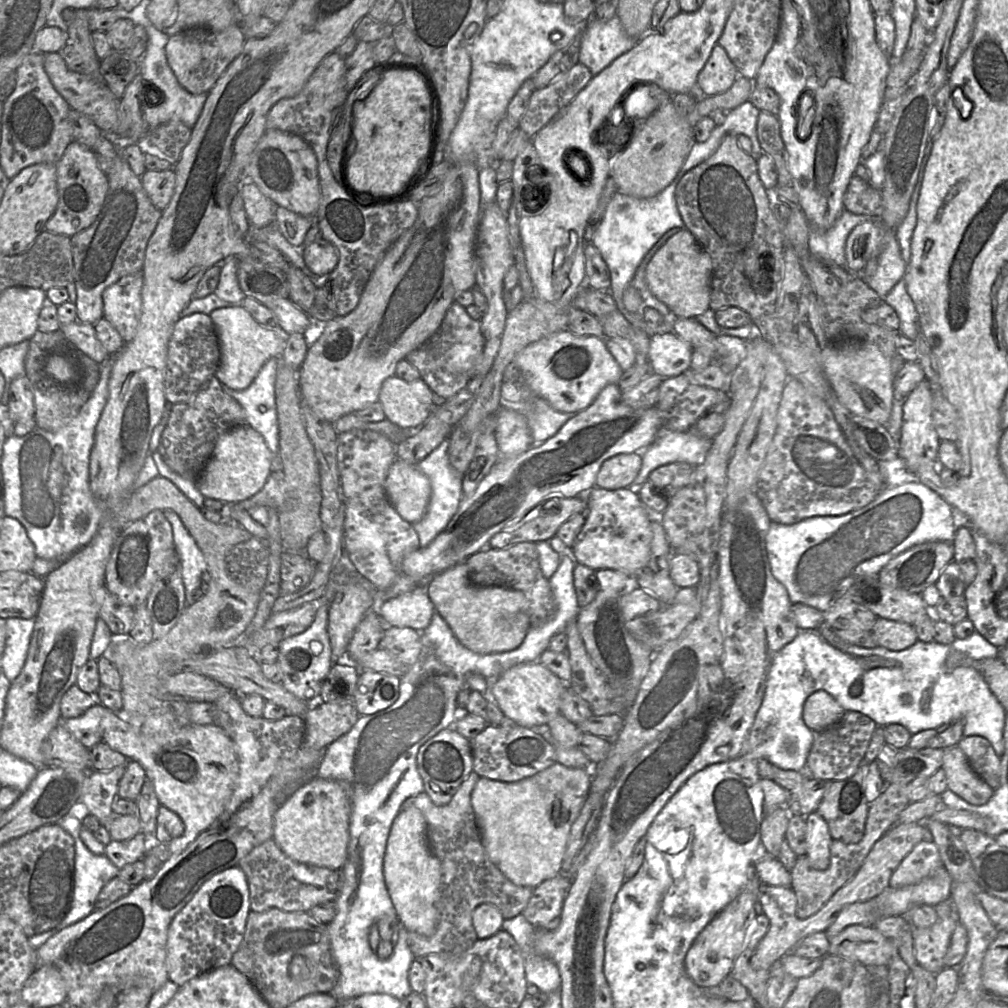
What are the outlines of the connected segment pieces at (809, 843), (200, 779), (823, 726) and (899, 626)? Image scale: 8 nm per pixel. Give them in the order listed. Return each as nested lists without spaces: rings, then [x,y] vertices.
[[[813,812],[805,816],[806,822],[806,857],[812,868],[825,870],[830,862],[830,843],[832,837],[825,820]]]
[[[109,712],[101,725],[102,741],[113,750],[123,754],[128,760],[139,762],[147,779],[151,780],[154,785],[160,805],[175,812],[183,821],[184,833],[168,844],[172,855],[181,853],[200,833],[209,829],[218,820],[230,800],[239,776],[239,760],[232,739],[219,726],[193,723],[179,727],[171,733],[147,736],[139,727],[132,725],[123,715],[115,712]]]
[[[816,691],[805,701],[802,718],[814,733],[820,733],[839,722],[845,714],[844,708],[826,691]]]
[[[878,617],[871,630],[880,647],[892,651],[905,650],[917,642],[912,625]]]

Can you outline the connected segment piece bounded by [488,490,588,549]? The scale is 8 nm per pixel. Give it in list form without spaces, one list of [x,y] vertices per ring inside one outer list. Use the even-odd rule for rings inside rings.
[[[581,491],[574,497],[551,496],[546,498],[536,510],[528,513],[530,517],[513,528],[496,533],[489,540],[489,547],[501,549],[519,542],[538,542],[549,540],[558,528],[577,513],[587,509],[587,493]]]

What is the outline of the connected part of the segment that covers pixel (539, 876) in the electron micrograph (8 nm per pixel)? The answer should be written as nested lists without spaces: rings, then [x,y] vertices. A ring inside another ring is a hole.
[[[560,763],[517,782],[502,782],[480,777],[472,790],[471,803],[482,845],[489,860],[512,883],[534,889],[543,881],[562,872],[562,860],[566,851],[573,823],[589,793],[592,770],[570,768]]]

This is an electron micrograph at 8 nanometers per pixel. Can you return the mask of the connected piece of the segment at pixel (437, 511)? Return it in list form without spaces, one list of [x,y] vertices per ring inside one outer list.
[[[448,436],[436,449],[417,464],[417,467],[429,478],[431,484],[431,496],[427,511],[420,521],[412,524],[418,534],[420,547],[428,546],[446,528],[457,512],[463,498],[462,478],[464,474],[450,464],[448,458],[449,445],[450,437]]]

